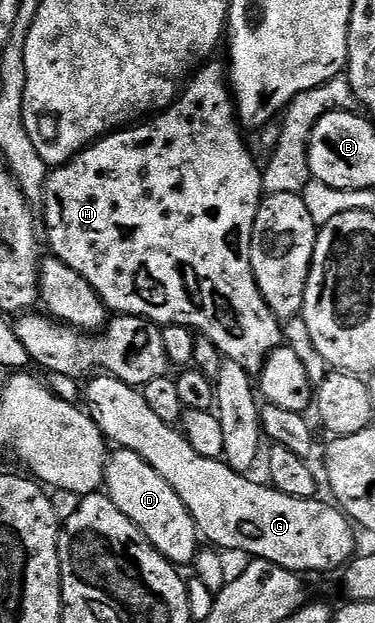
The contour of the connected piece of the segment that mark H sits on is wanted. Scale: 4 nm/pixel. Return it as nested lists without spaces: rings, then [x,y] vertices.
[[[208,62],[198,69],[187,81],[179,99],[171,107],[163,109],[146,122],[139,122],[134,126],[99,137],[94,144],[74,156],[67,164],[58,165],[47,177],[41,208],[44,218],[47,219],[47,240],[55,251],[52,252],[54,259],[65,262],[69,270],[77,270],[77,274],[81,274],[81,278],[85,278],[85,282],[93,286],[93,290],[102,298],[103,305],[108,310],[125,316],[139,316],[160,326],[179,325],[190,328],[200,336],[207,336],[223,358],[241,366],[255,378],[262,372],[269,354],[284,343],[285,332],[279,319],[269,310],[255,281],[251,265],[253,226],[257,222],[259,207],[262,206],[265,195],[263,168],[255,161],[254,154],[247,149],[247,144],[243,141],[245,132],[235,110],[233,93],[229,87],[228,69],[215,63]]]

